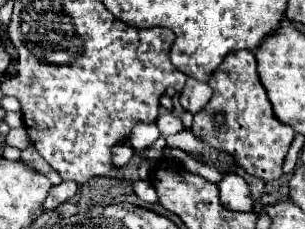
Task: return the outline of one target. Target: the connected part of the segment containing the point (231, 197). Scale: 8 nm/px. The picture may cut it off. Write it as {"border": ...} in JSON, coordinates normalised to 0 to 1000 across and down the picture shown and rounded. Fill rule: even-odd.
{"border":[[[734,755],[728,790],[715,799],[715,825],[721,825],[728,895],[748,904],[754,921],[826,921],[833,913],[833,878],[820,860],[807,790],[780,773],[774,755]]]}

